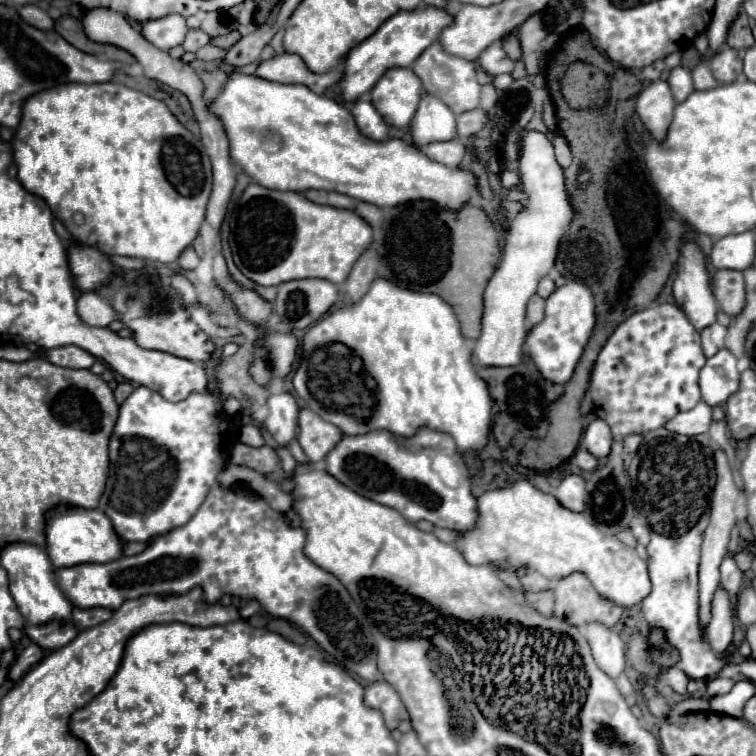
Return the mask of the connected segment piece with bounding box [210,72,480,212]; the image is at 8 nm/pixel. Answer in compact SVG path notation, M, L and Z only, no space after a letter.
M232 72L210 108L226 128L232 162L254 182L272 190L328 190L386 208L428 200L448 212L460 212L474 196L480 196L474 172L434 162L400 138L376 142L360 134L342 104L318 96L302 84L278 84Z

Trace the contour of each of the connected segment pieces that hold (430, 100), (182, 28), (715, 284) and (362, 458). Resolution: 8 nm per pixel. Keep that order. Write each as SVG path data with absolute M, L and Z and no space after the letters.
M424 94L412 122L412 138L416 146L424 146L436 140L456 138L456 116L440 98Z
M168 14L164 18L146 20L142 24L142 36L166 52L174 46L180 46L184 42L186 32L188 32L186 18L180 14Z
M716 270L712 278L712 292L718 306L728 314L736 316L744 308L744 278L740 270Z
M420 426L412 438L400 438L388 430L374 430L358 436L342 436L342 440L326 456L326 472L356 494L368 496L378 504L398 510L410 524L428 520L438 528L452 528L464 532L472 530L472 526L476 526L476 518L480 516L476 514L476 498L472 496L468 468L460 450L456 450L454 438L428 426Z

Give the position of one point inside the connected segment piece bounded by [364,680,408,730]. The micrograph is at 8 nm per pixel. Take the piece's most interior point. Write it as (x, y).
(380, 695)

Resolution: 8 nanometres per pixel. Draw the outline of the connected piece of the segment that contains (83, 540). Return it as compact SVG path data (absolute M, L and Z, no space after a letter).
M56 506L46 512L46 552L52 560L54 568L72 568L78 564L92 564L92 562L110 562L122 556L122 542L118 540L108 516L100 510L88 510L80 506Z

